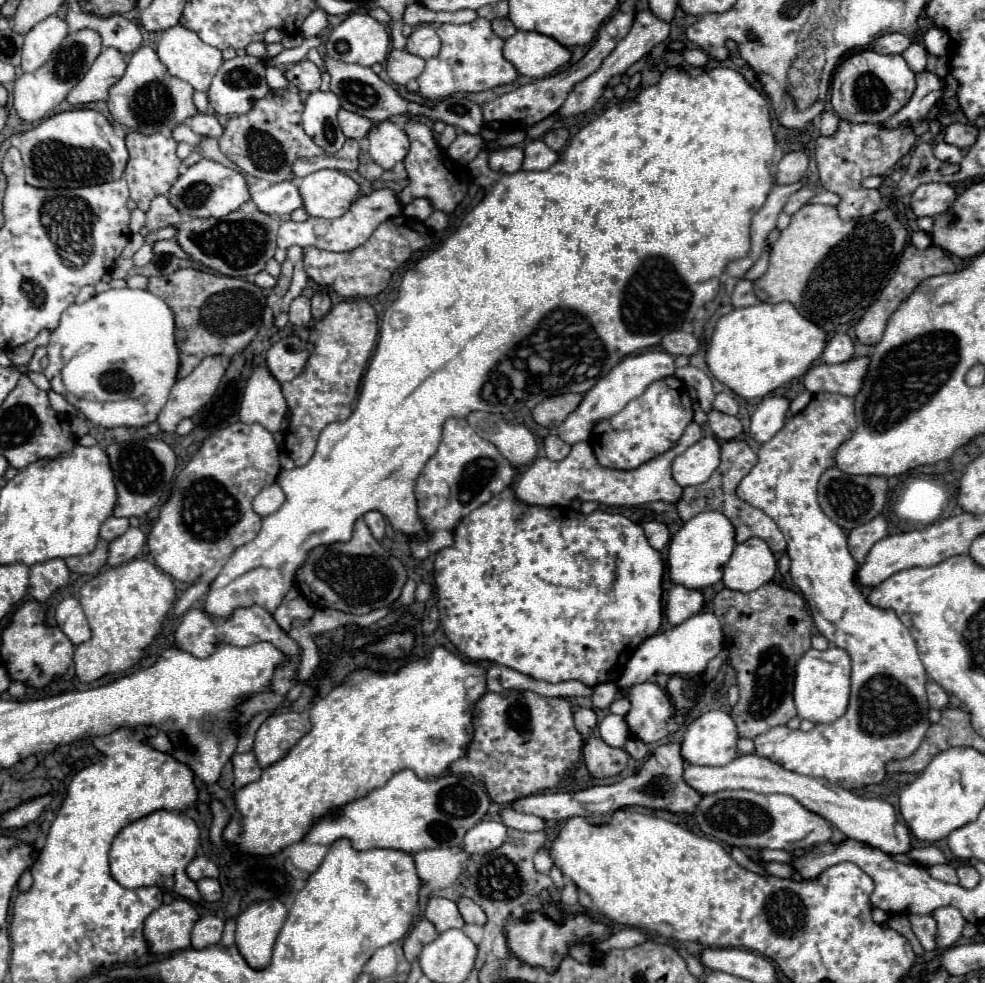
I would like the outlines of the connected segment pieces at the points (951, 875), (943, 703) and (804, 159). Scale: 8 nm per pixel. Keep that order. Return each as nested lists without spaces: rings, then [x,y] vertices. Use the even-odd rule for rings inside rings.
[[[933,865],[933,867],[929,867],[929,873],[931,873],[935,879],[939,879],[939,881],[959,883],[957,873],[955,873],[955,869],[953,869],[951,865]]]
[[[933,681],[927,683],[927,695],[929,695],[929,705],[935,709],[945,709],[949,703],[949,695]]]
[[[791,151],[787,153],[775,169],[777,183],[793,183],[805,175],[809,167],[809,155],[805,151]]]

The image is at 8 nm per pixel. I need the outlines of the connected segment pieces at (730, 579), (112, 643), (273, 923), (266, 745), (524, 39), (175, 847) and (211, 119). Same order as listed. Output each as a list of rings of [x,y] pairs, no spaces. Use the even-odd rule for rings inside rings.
[[[747,539],[735,545],[729,563],[723,567],[723,583],[735,591],[755,591],[775,577],[777,559],[769,545],[759,539]]]
[[[133,559],[115,569],[91,577],[81,587],[81,607],[91,627],[91,639],[75,647],[73,663],[77,679],[91,683],[109,673],[123,673],[139,663],[145,647],[155,639],[175,601],[175,585],[169,575],[145,559]]]
[[[271,899],[271,903],[253,903],[237,917],[235,945],[249,967],[269,967],[273,947],[281,933],[285,917],[285,905],[277,899]]]
[[[281,711],[267,717],[255,733],[253,753],[259,765],[265,769],[281,759],[309,731],[309,727],[309,719],[295,711]]]
[[[517,31],[503,47],[505,59],[509,59],[521,75],[541,79],[561,69],[571,59],[571,51],[553,37],[529,31]]]
[[[155,811],[129,823],[117,833],[109,851],[111,875],[127,889],[155,885],[173,891],[191,903],[199,903],[201,895],[197,891],[197,883],[193,883],[185,873],[185,867],[197,855],[199,846],[200,830],[191,817],[175,811]]]
[[[197,113],[193,115],[189,121],[189,127],[199,133],[199,135],[205,135],[205,137],[221,137],[223,135],[223,127],[219,123],[219,119],[211,113]]]

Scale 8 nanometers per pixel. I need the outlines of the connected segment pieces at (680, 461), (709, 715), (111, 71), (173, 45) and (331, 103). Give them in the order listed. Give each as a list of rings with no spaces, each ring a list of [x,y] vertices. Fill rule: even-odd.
[[[713,435],[701,437],[673,461],[673,479],[681,487],[701,485],[719,467],[721,443]]]
[[[707,711],[689,723],[681,755],[691,765],[727,765],[737,757],[737,725],[725,711]]]
[[[103,49],[91,69],[85,73],[85,77],[67,95],[67,101],[71,105],[85,105],[107,99],[107,91],[125,75],[125,69],[127,61],[119,49]]]
[[[175,25],[175,27],[165,29],[161,33],[161,41],[157,45],[157,55],[167,65],[167,69],[169,69],[171,75],[187,81],[189,85],[193,85],[195,91],[207,91],[209,85],[211,85],[213,75],[217,73],[217,69],[223,63],[219,49],[203,43],[197,33],[181,27],[181,25]]]
[[[333,91],[309,93],[305,101],[303,129],[329,155],[337,153],[347,141],[337,119],[339,109],[341,109],[341,101]]]

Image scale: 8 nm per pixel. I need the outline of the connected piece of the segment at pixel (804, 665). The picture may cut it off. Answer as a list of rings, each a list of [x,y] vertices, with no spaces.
[[[829,647],[827,651],[809,649],[795,667],[793,697],[797,715],[813,723],[831,723],[839,719],[847,711],[849,703],[849,677],[851,677],[851,661],[843,649],[839,647]]]

